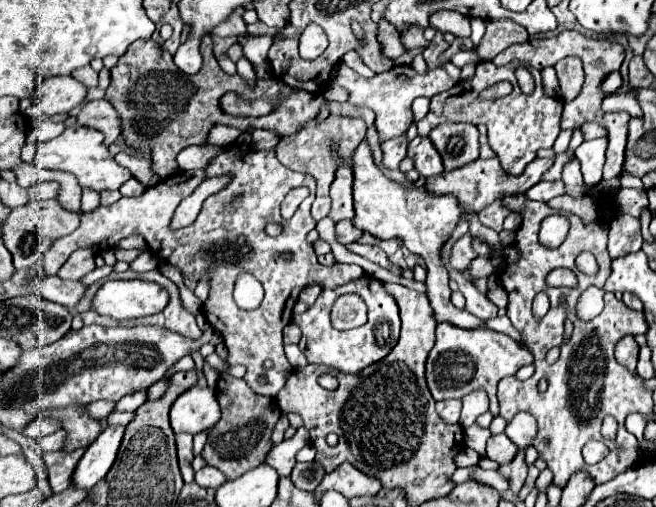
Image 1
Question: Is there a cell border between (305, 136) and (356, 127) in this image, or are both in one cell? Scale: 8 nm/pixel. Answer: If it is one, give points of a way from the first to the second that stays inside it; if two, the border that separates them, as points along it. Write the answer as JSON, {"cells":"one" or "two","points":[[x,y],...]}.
{"cells":"one","points":[[353,129]]}

